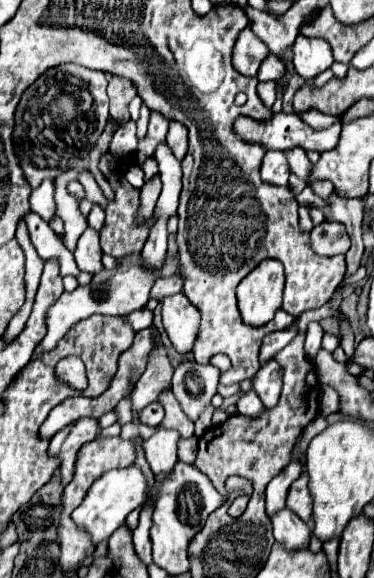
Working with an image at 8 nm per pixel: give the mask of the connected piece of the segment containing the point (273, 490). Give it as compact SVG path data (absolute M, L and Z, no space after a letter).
M292 462L290 466L286 466L282 470L282 474L272 478L272 482L266 488L266 512L268 512L268 516L272 516L274 510L280 510L286 506L288 488L300 476L300 472L302 472L302 464Z

